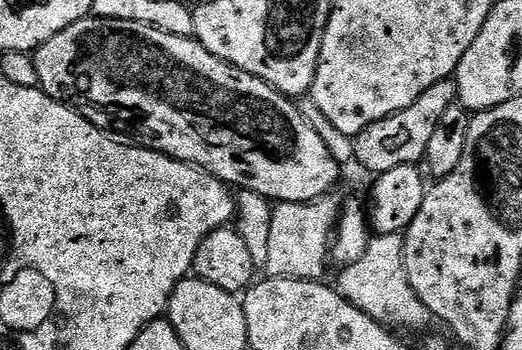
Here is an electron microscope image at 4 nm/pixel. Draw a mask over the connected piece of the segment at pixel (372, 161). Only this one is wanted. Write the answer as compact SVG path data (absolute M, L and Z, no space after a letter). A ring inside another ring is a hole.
M455 81L439 82L432 88L426 88L410 108L402 108L402 112L386 116L374 124L370 124L352 143L355 165L369 170L372 176L390 172L390 168L399 166L414 166L423 163L424 153L430 144L430 135L434 132L442 112L457 101Z

